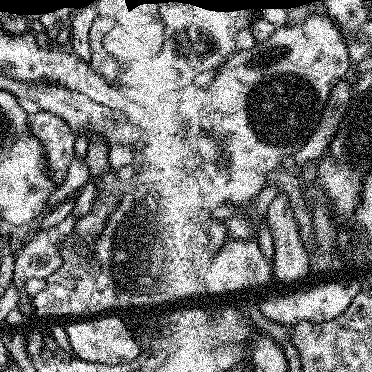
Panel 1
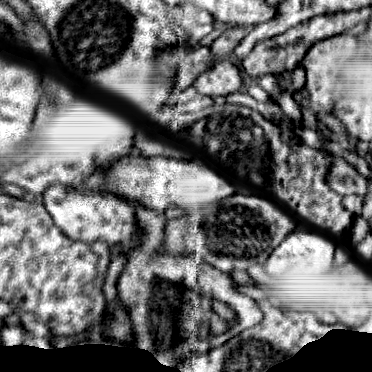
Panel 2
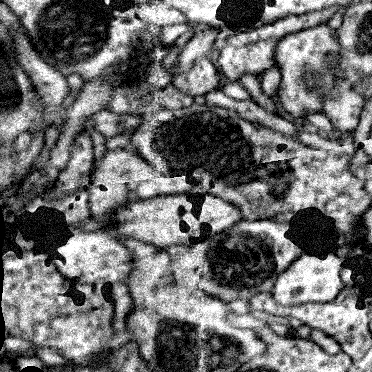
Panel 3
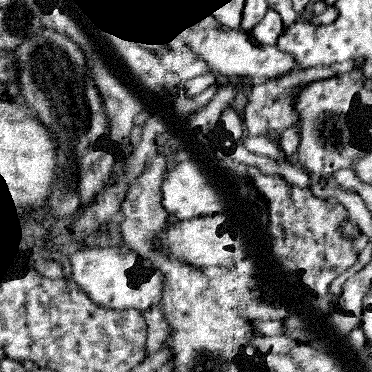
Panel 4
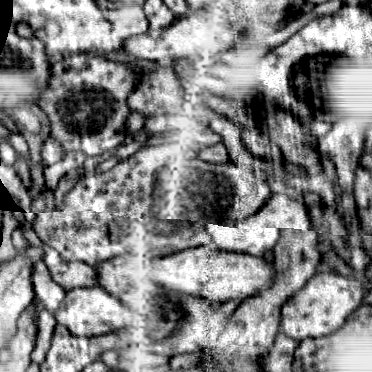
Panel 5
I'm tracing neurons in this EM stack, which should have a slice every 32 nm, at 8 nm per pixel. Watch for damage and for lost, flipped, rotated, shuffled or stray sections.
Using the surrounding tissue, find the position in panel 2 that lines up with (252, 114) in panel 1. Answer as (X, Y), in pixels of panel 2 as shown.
(126, 34)

